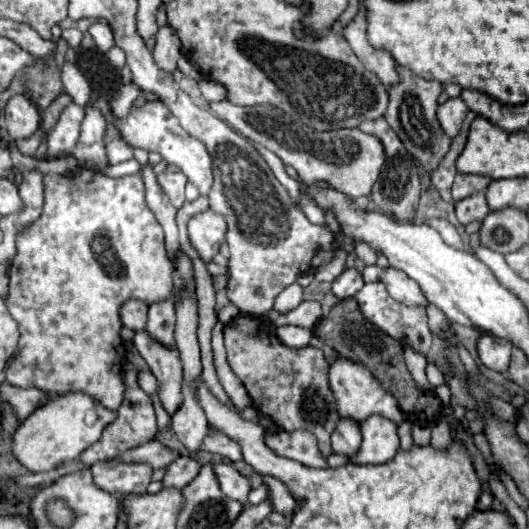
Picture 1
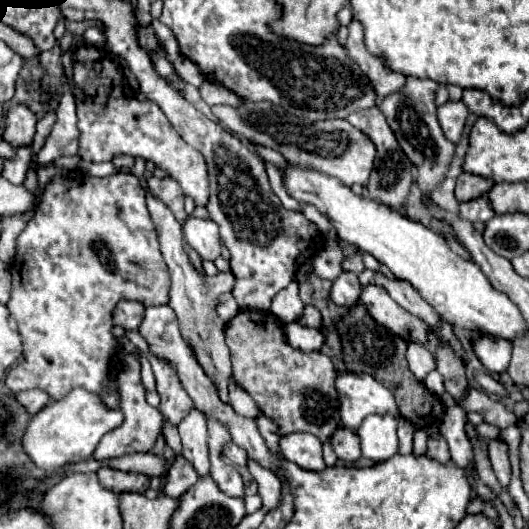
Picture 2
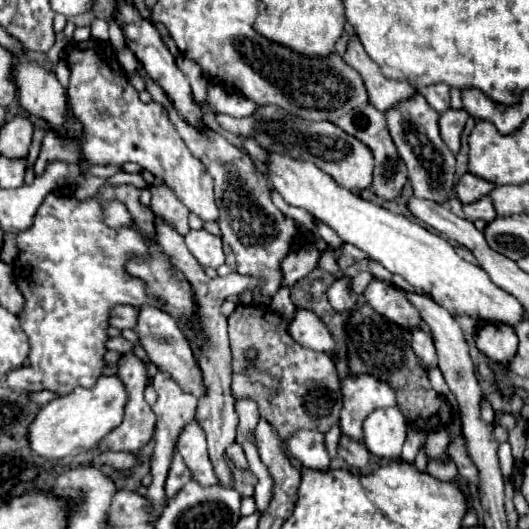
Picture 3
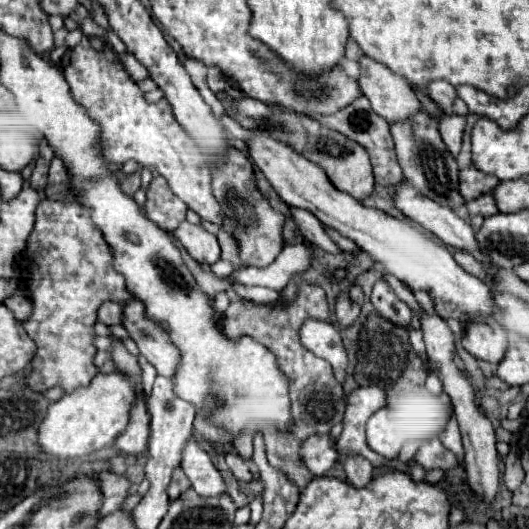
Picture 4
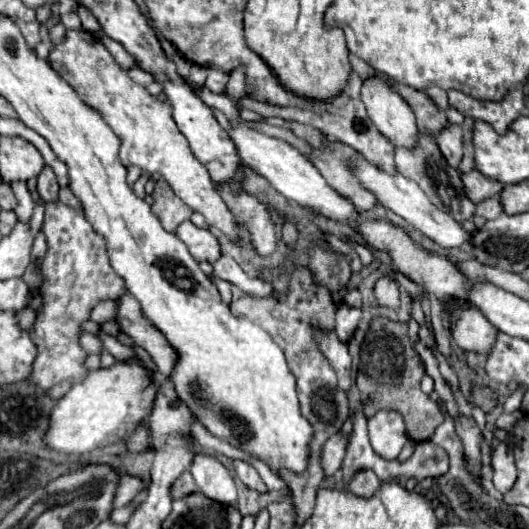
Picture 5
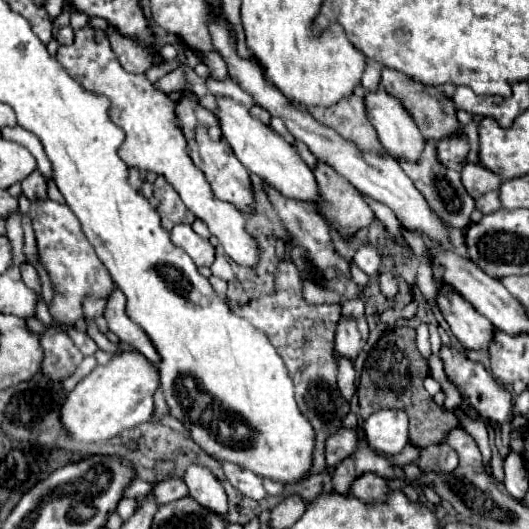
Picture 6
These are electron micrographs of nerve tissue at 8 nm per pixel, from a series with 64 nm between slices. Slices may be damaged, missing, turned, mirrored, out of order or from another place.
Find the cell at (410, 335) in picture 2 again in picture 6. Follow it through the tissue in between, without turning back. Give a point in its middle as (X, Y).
(388, 282)

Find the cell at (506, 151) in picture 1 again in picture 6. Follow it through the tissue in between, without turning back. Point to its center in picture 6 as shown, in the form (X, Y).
(524, 149)

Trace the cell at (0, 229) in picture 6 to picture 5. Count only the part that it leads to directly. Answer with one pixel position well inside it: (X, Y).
(7, 223)

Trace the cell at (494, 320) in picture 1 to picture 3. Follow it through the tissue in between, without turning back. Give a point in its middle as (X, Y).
(406, 248)

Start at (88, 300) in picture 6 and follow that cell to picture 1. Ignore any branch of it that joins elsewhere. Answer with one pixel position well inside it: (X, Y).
(133, 316)

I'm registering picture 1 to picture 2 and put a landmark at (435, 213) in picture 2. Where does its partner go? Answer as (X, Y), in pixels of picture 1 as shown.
(435, 212)

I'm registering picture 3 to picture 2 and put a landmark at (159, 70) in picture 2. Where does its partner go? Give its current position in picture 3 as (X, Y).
(156, 70)

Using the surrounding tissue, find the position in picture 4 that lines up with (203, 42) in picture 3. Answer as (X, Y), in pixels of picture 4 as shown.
(207, 43)

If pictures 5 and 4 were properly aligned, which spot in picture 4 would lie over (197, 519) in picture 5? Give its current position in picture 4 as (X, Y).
(189, 520)

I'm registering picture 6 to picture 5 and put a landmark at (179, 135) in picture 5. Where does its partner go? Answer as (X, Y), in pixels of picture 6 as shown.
(179, 132)

